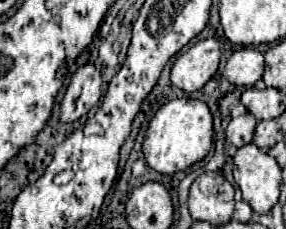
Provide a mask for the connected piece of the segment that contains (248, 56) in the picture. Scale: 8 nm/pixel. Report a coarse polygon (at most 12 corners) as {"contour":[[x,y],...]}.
{"contour":[[255,48],[233,52],[225,78],[253,86],[263,76],[263,54]]}

